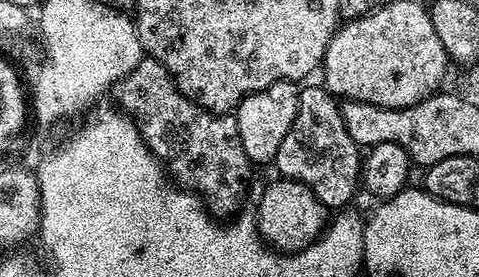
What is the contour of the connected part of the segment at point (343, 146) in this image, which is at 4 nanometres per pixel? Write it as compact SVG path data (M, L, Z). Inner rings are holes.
M324 86L302 87L299 91L299 114L295 114L295 122L291 122L291 130L287 130L283 146L279 146L275 161L275 168L281 171L278 173L305 183L326 209L341 210L348 205L345 203L356 194L357 188L359 192L362 163L359 146L343 122L338 97Z

